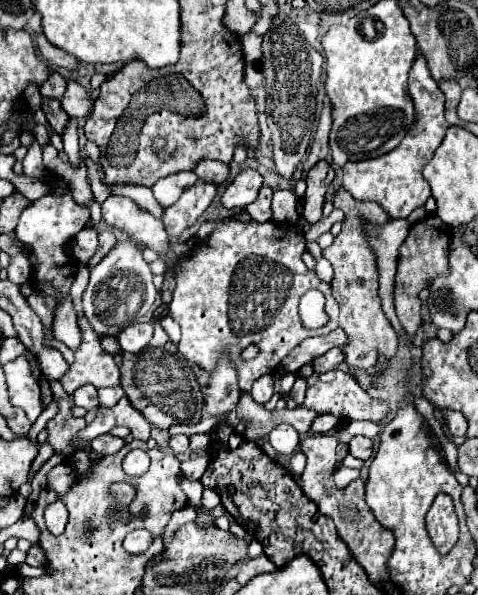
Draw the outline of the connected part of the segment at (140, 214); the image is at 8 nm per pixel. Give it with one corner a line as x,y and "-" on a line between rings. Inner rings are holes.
111,195
103,205
101,205
101,213
107,225
115,225
123,231
127,231
127,235
149,247
155,249
157,253
163,253
169,249
169,241
167,241
167,233
163,229
163,223
159,219
155,219
149,211
143,211
137,207
137,203
133,203
129,197
119,197
119,195

